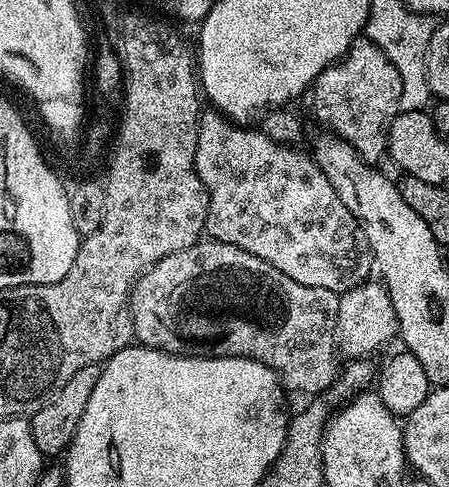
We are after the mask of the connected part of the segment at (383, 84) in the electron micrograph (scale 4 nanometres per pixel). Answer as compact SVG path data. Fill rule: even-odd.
M359 38L334 64L325 67L314 80L314 115L327 123L333 134L340 136L367 163L374 165L387 154L386 142L392 121L400 113L402 82L396 65L369 39Z

